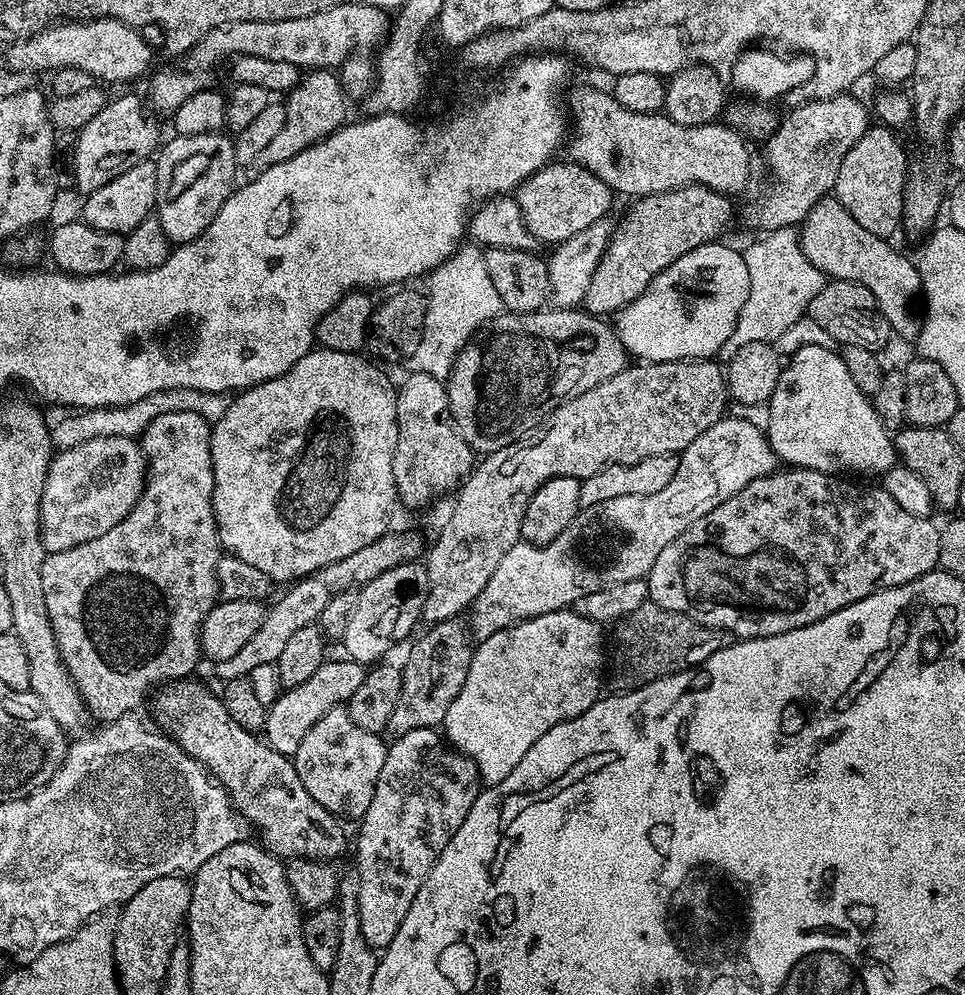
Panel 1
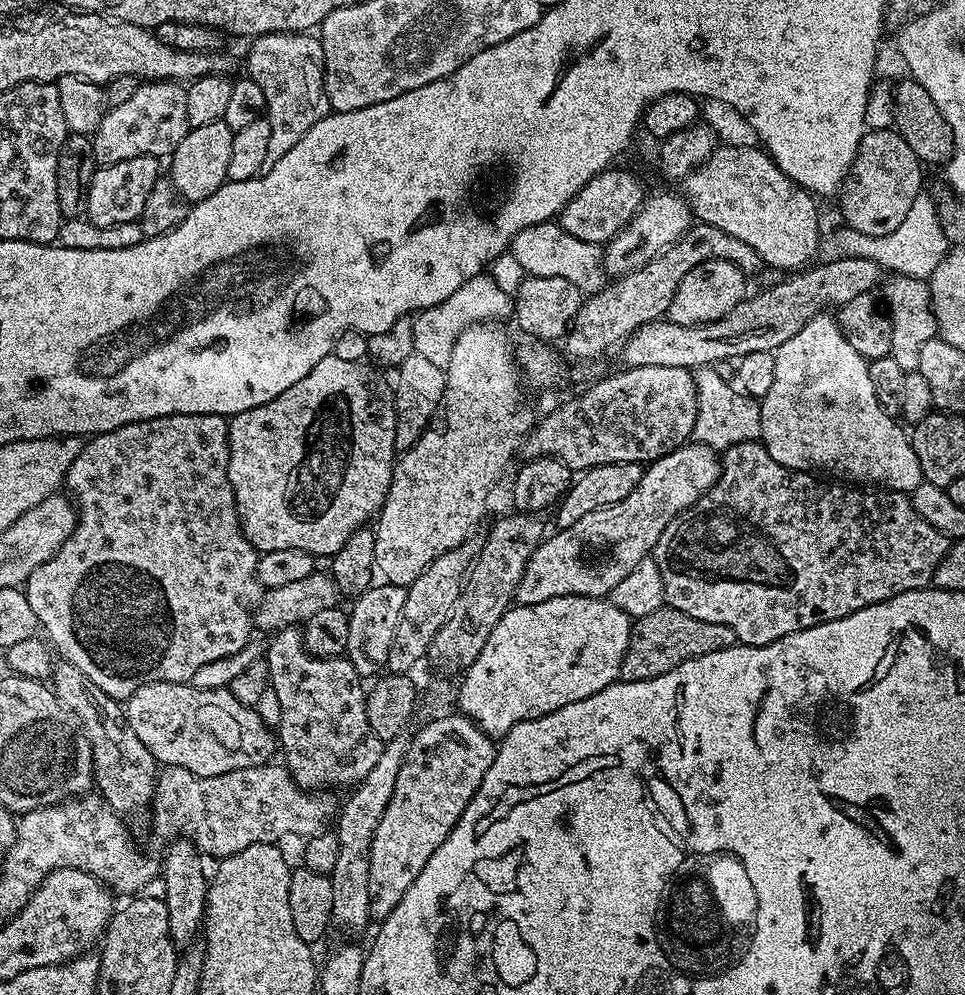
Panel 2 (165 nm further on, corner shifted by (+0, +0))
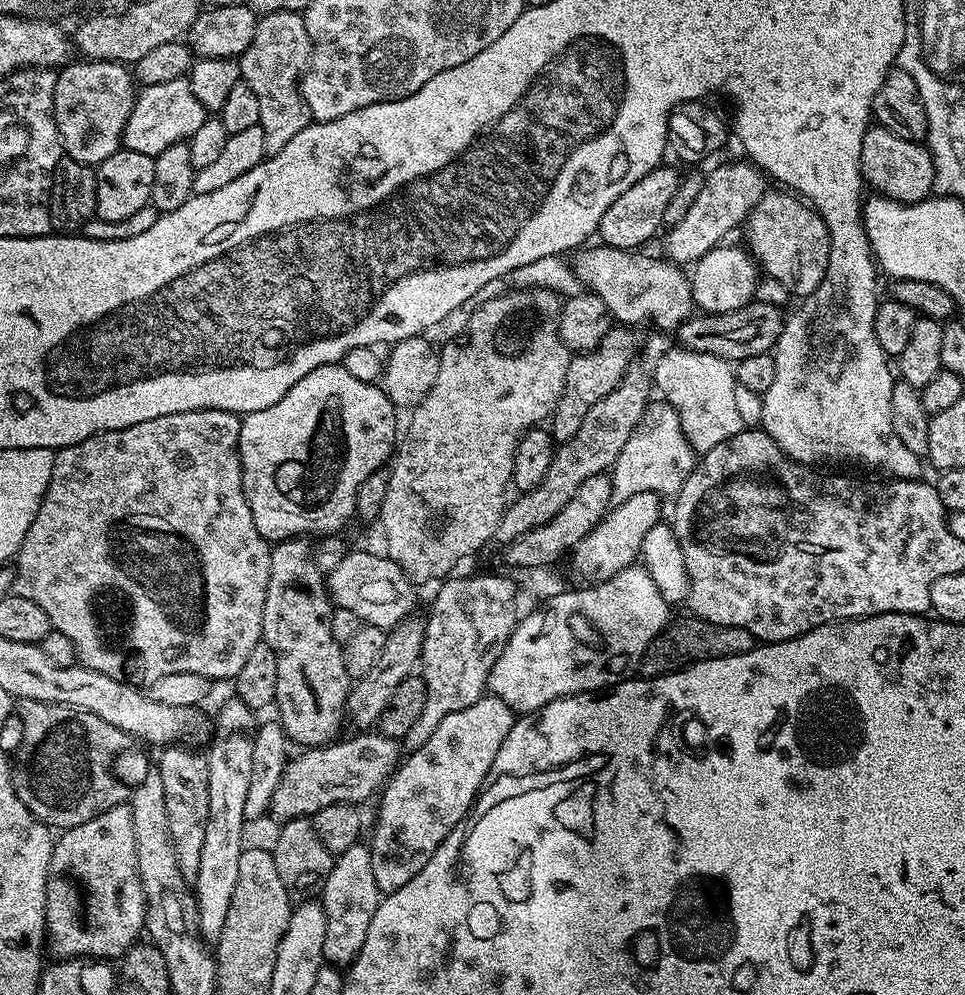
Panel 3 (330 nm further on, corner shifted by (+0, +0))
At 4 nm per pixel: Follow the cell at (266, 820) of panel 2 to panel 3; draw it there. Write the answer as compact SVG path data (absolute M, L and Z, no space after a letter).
M368 730L363 734L356 734L360 736L352 736L349 740L344 740L345 738L337 739L335 742L330 744L325 744L319 748L310 748L304 751L301 751L301 756L293 755L291 759L289 759L288 764L284 767L284 773L282 774L282 778L278 782L278 786L274 790L274 796L272 798L272 806L270 809L271 815L274 817L277 816L277 821L283 822L285 820L298 820L301 818L310 818L313 816L318 810L322 810L322 806L334 806L335 804L354 804L357 806L363 805L363 800L368 800L377 795L377 792L381 789L381 786L387 781L388 777L392 775L393 772L396 771L398 765L402 760L402 748L397 741L392 740L388 736L380 735L379 731L376 730Z

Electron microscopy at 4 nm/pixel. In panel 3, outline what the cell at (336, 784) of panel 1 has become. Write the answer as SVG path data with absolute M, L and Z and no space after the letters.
M293 538L290 540L279 541L273 547L272 557L270 558L270 586L266 586L266 606L262 610L262 630L264 631L262 640L271 646L274 654L278 658L278 690L276 691L276 703L274 712L277 712L278 723L284 727L284 733L288 736L293 745L304 744L305 749L319 748L325 744L333 743L341 735L340 727L346 724L346 709L348 707L348 689L350 687L350 677L346 670L344 661L344 649L342 645L330 634L330 618L332 617L332 597L328 595L328 586L325 573L314 561L313 549L308 544L309 541L304 538Z

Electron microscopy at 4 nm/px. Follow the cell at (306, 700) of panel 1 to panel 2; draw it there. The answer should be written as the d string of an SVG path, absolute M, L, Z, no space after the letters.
M154 682L142 686L124 704L124 712L128 716L130 726L134 726L134 734L142 738L142 746L150 750L157 765L169 768L190 770L190 774L210 778L230 774L234 770L253 768L259 764L269 763L272 755L278 752L278 736L262 718L255 708L247 708L227 688L202 690L192 683L171 684L170 682Z

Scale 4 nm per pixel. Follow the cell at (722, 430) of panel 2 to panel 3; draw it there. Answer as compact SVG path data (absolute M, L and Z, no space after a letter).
M673 346L657 360L652 377L657 393L663 395L665 403L674 406L683 433L694 452L709 452L720 442L745 431L735 403L735 371L729 361L705 352Z

